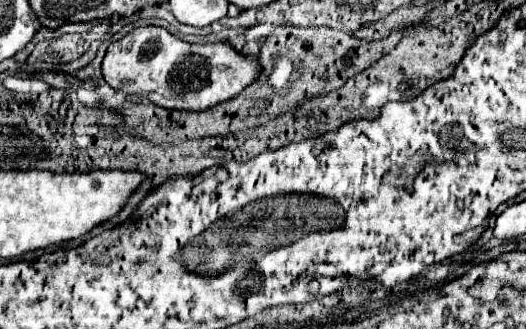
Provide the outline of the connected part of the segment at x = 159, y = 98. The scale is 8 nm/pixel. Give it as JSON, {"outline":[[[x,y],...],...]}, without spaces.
{"outline":[[[137,27],[107,47],[103,79],[123,95],[137,95],[165,109],[205,111],[239,95],[261,67],[255,57],[237,53],[229,43],[193,45],[173,37],[163,27]]]}

